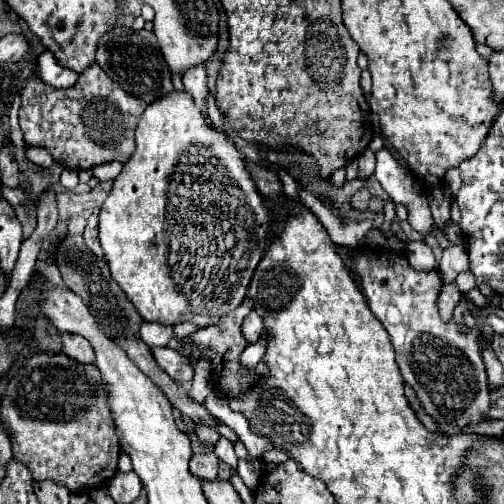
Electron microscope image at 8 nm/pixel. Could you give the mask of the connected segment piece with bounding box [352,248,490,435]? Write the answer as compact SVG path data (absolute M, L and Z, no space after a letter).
M371 248L354 249L352 261L360 275L370 311L390 335L404 381L416 391L424 411L436 419L444 435L458 435L468 423L484 421L482 415L490 409L490 391L476 343L478 329L466 331L464 325L456 327L454 321L444 323L440 319L436 299L442 281L438 271L414 271L405 253L372 259L373 253Z

